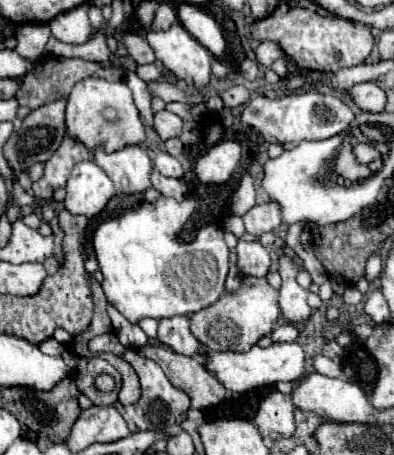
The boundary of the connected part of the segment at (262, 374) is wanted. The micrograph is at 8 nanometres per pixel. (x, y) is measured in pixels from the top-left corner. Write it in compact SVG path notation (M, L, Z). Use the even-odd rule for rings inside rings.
M272 343L270 347L264 347L264 349L254 345L246 353L210 351L210 357L206 357L204 363L218 377L218 381L222 381L222 385L226 385L226 389L240 391L240 393L252 391L256 387L276 385L280 381L294 383L306 375L306 353L298 343Z

